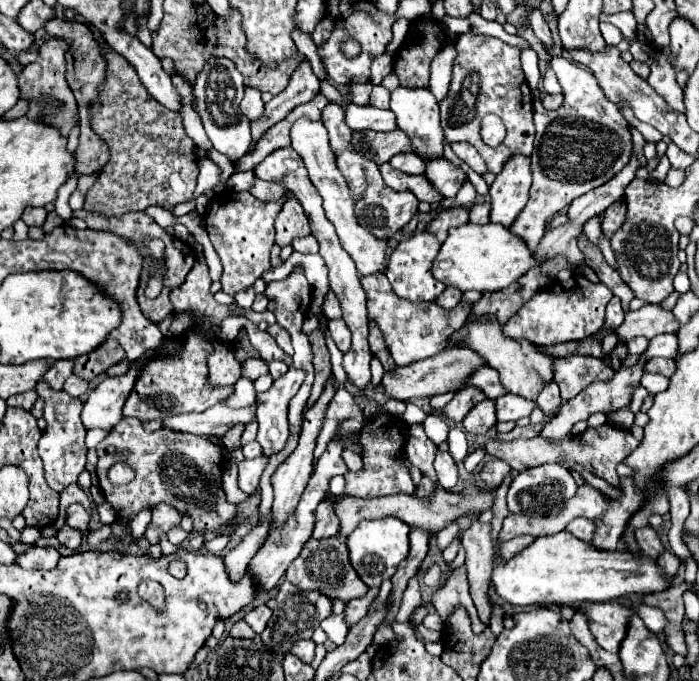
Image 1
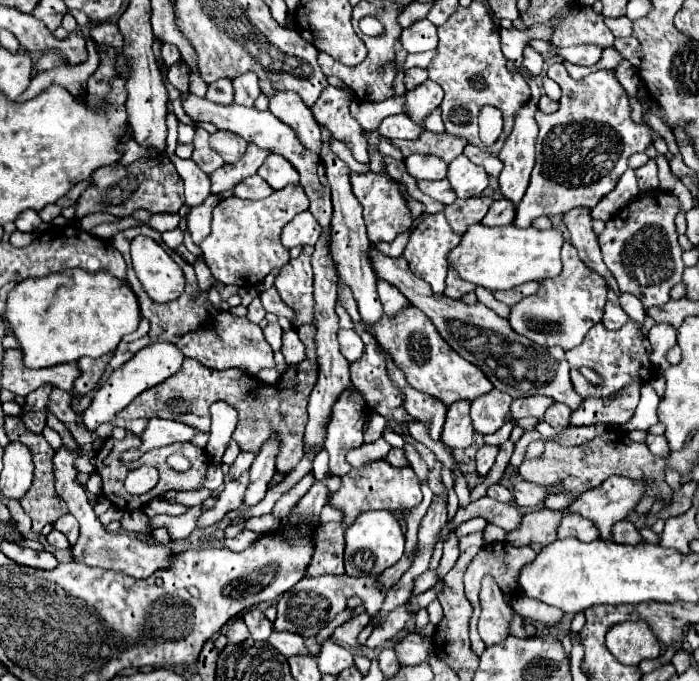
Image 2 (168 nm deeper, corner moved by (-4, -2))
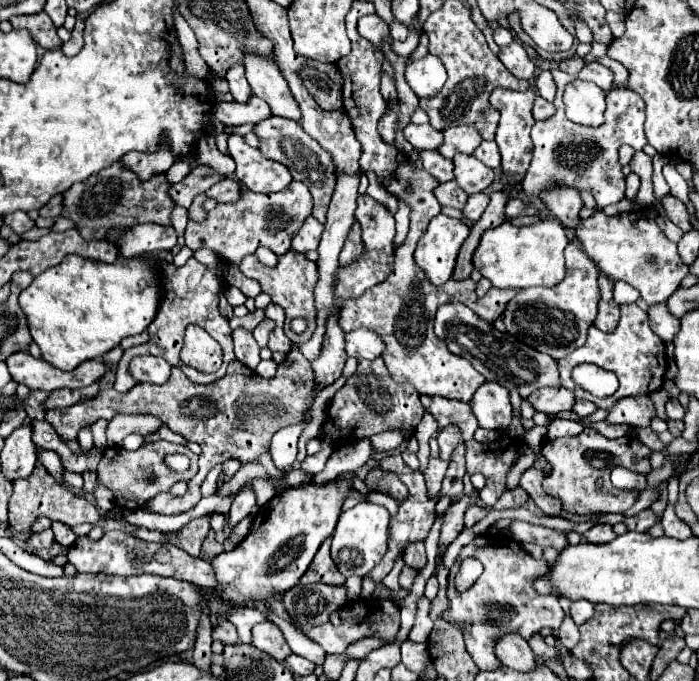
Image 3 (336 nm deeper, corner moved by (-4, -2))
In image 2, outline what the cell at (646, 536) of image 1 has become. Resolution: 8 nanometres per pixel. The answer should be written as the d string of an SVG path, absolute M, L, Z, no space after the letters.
M621 520L613 526L613 538L619 544L639 544L643 540L637 526L629 520Z

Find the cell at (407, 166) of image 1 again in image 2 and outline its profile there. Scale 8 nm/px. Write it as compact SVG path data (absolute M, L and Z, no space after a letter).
M407 156L405 158L407 172L417 180L441 180L447 174L447 164L437 156Z

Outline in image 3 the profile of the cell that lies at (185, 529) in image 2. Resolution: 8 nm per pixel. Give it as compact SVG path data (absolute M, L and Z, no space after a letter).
M39 462L33 470L33 476L13 482L13 496L9 498L7 510L9 510L9 526L21 534L31 532L31 524L37 516L47 516L47 518L63 522L67 526L75 526L75 524L83 524L83 522L95 524L101 518L97 508L89 500L85 500L83 496L77 496L69 488L61 486Z

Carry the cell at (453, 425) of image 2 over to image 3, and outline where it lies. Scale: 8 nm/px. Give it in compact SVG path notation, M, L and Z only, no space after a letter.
M451 424L451 426L445 426L443 430L439 430L437 442L439 442L439 458L441 458L441 460L449 460L453 448L463 442L461 430L459 430L457 426L453 426L453 424Z

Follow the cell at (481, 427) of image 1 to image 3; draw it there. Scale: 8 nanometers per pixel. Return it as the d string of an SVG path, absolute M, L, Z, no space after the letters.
M497 382L481 384L473 394L471 408L479 420L479 426L487 430L505 430L513 418L509 392Z

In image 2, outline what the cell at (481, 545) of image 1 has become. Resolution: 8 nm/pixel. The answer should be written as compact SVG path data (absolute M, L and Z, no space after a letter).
M485 576L481 582L481 618L479 618L479 636L487 646L499 644L509 636L509 622L513 608L505 604L501 590L493 576Z

